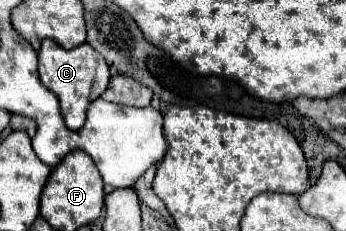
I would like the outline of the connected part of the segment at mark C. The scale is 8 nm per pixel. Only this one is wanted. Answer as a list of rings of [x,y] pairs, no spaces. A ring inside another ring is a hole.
[[[42,40],[42,48],[38,52],[38,72],[40,82],[58,96],[64,122],[70,130],[80,130],[84,126],[88,104],[100,98],[110,82],[110,70],[106,60],[90,44],[66,50],[60,48],[54,40]]]

